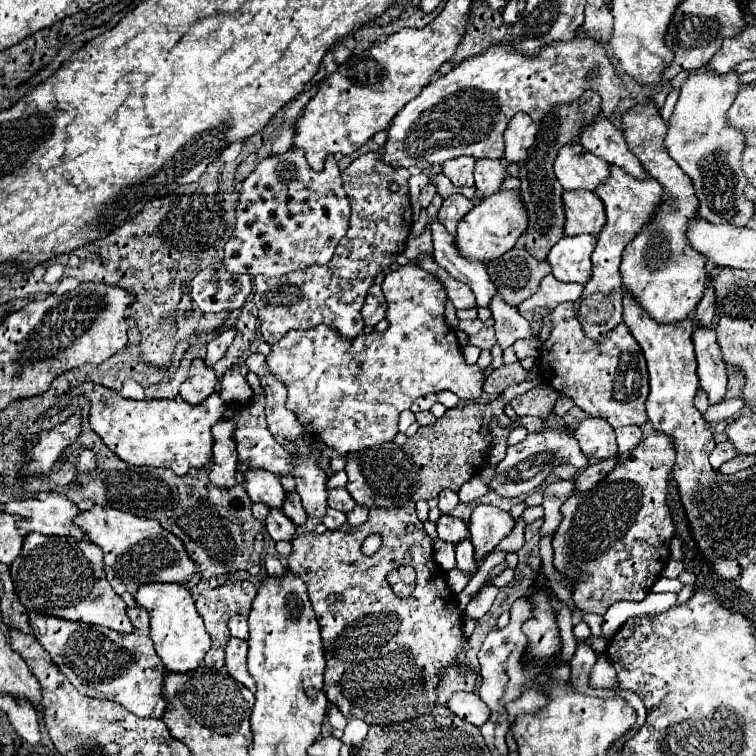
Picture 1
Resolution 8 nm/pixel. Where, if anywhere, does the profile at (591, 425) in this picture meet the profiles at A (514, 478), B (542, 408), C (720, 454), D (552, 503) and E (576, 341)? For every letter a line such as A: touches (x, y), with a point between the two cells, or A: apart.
A: touches (580, 447)
B: apart
C: apart
D: apart
E: touches (604, 420)

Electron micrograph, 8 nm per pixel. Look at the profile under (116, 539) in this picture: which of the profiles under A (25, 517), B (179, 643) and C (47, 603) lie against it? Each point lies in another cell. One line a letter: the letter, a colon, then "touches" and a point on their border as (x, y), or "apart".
A: touches (79, 526)
B: touches (157, 582)
C: touches (102, 566)

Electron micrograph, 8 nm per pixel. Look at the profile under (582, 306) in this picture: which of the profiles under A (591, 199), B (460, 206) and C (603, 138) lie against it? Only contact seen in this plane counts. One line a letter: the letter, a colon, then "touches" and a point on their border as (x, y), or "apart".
A: touches (604, 210)
B: apart
C: touches (628, 172)

